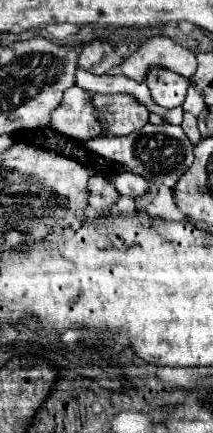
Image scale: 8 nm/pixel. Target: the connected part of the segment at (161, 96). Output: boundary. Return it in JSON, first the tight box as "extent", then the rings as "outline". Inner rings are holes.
{"extent":[146,69,190,109],"outline":[[[152,69],[152,73],[148,73],[146,83],[150,87],[152,99],[166,109],[180,107],[190,87],[190,81],[186,77],[180,77],[168,69]]]}

